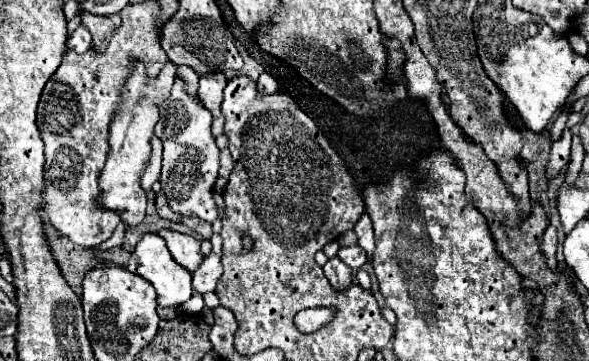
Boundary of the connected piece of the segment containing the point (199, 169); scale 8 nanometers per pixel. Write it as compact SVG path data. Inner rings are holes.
M175 79L169 99L161 105L161 119L155 135L163 143L163 169L159 183L169 207L181 217L195 215L213 223L217 219L213 187L219 177L219 149L215 145L215 137L211 135L211 113L185 93L181 79Z

